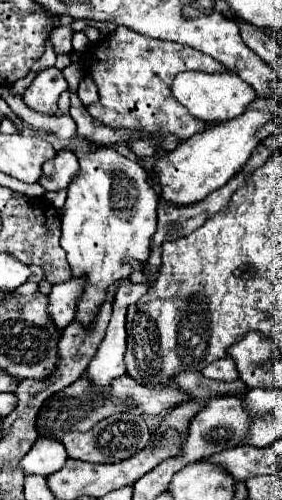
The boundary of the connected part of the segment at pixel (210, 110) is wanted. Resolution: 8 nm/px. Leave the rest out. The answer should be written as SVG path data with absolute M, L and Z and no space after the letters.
M182 72L172 82L172 96L202 122L224 122L246 112L248 104L256 98L250 84L244 84L236 74L206 74L206 72Z

